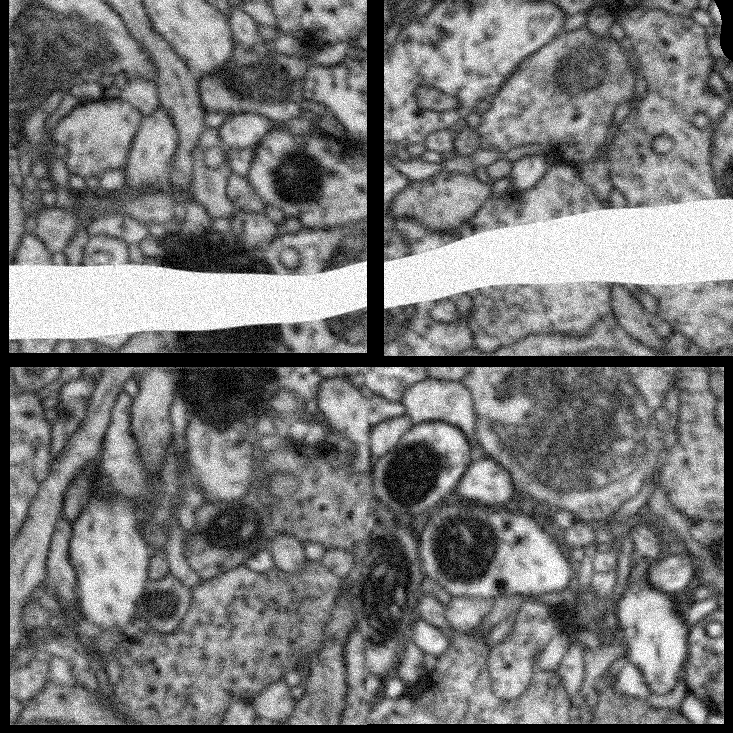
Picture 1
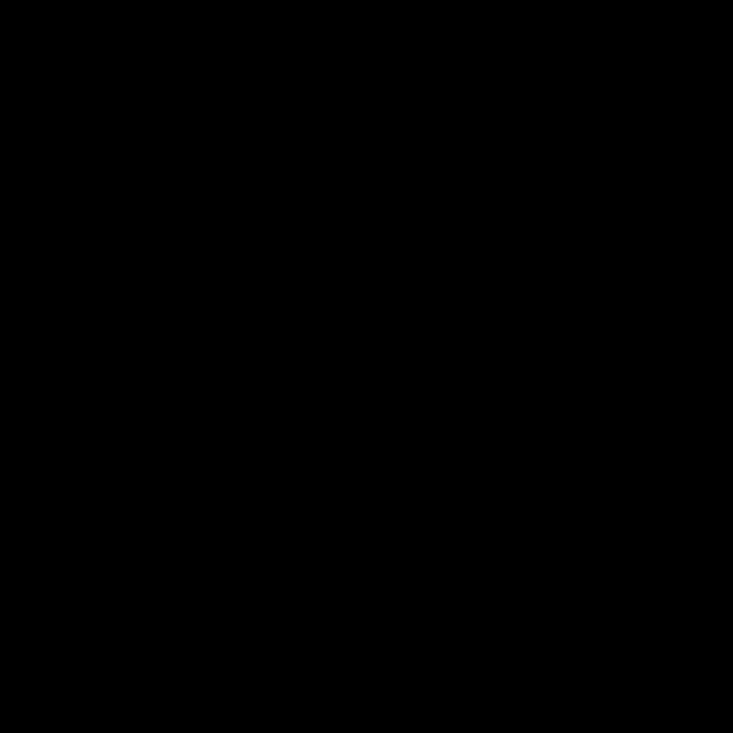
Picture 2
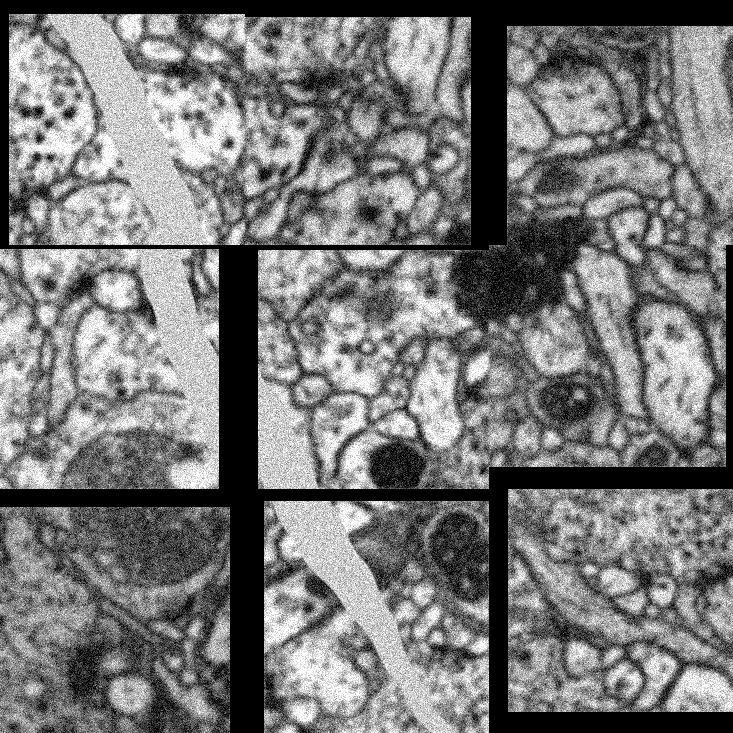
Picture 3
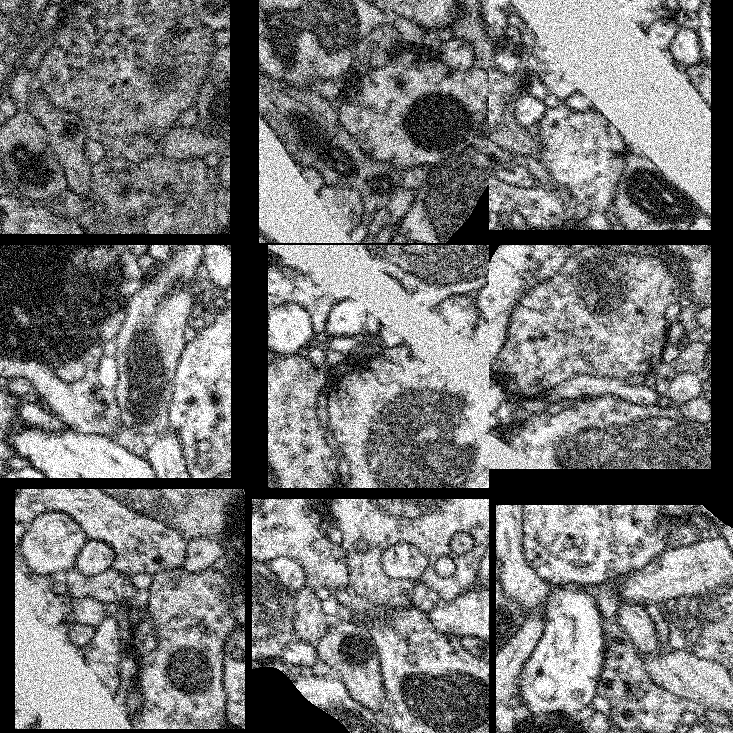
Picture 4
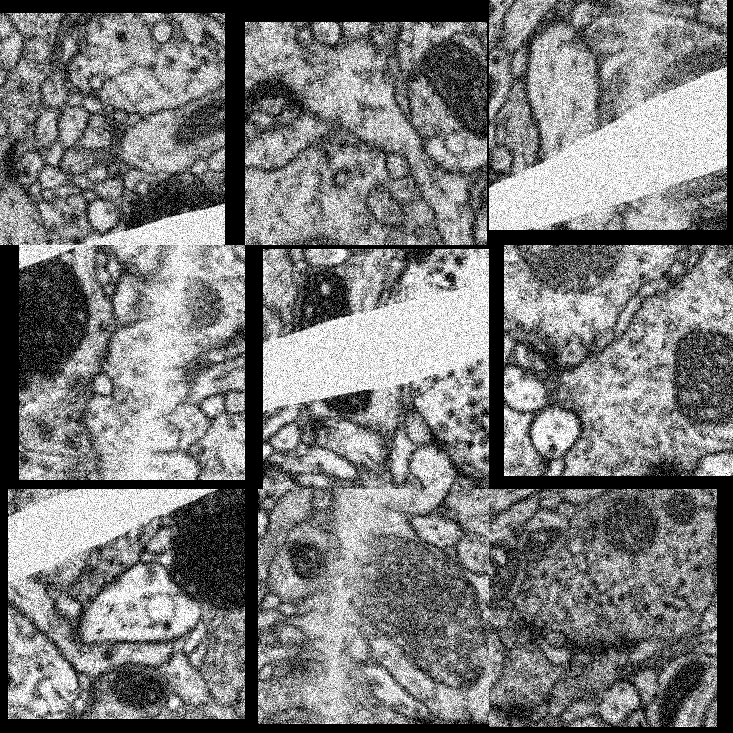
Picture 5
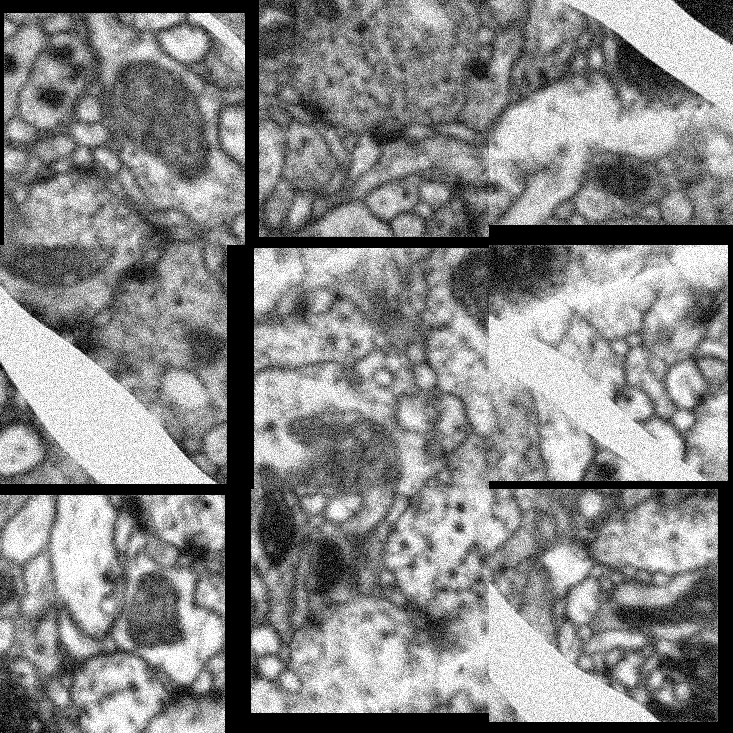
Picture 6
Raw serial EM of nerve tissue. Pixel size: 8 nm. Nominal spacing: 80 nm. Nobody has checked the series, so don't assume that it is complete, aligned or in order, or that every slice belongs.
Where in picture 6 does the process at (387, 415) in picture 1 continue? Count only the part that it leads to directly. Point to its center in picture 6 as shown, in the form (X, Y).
(645, 371)

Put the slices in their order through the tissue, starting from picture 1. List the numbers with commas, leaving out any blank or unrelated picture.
1, 3, 6, 4, 5

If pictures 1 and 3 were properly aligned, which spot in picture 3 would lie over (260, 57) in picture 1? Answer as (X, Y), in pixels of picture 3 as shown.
(372, 81)

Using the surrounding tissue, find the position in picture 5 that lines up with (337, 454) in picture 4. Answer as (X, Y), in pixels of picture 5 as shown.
(632, 309)

